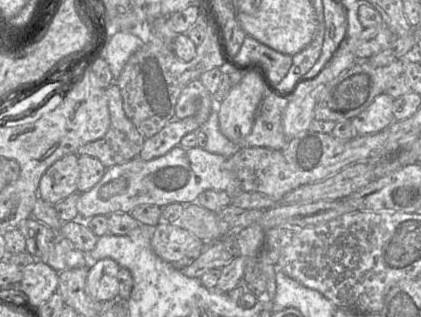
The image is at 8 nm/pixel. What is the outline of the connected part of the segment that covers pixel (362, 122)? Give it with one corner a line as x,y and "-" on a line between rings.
381,93
360,114
350,119
356,135
370,135
389,127
394,121
394,99
388,94

